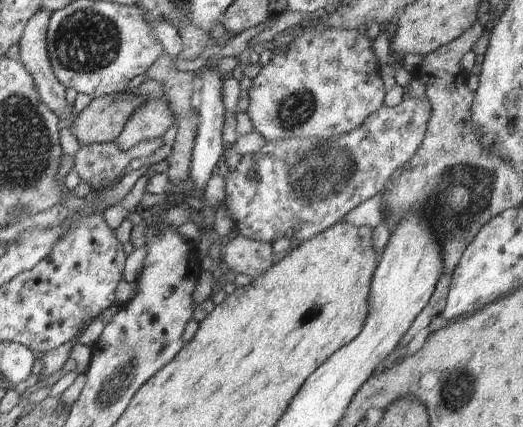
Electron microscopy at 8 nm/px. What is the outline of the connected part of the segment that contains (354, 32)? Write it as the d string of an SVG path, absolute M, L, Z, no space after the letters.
M364 25L355 29L311 28L293 38L285 51L274 51L271 61L263 65L248 89L249 106L246 113L254 129L267 141L300 137L302 142L312 142L328 141L359 127L366 117L384 105L387 93L381 80L381 64L373 53L372 44Z

